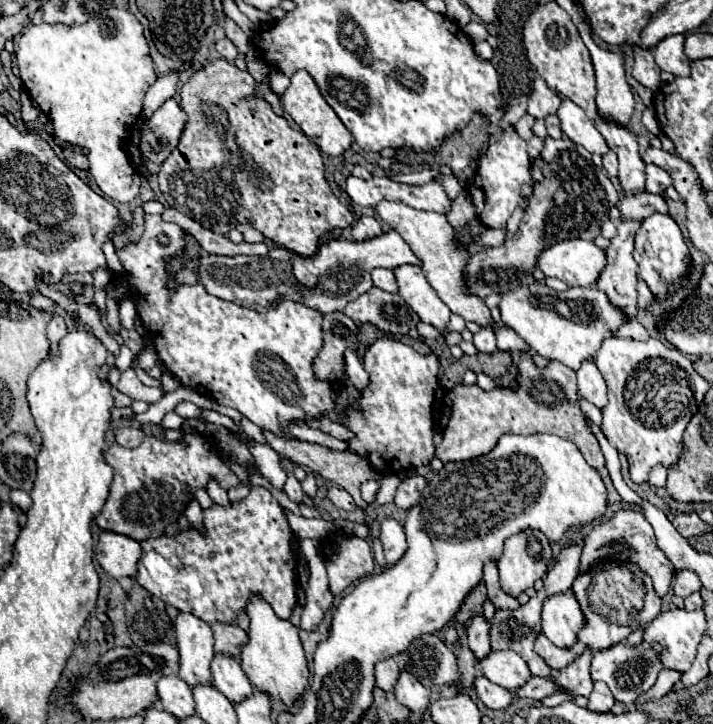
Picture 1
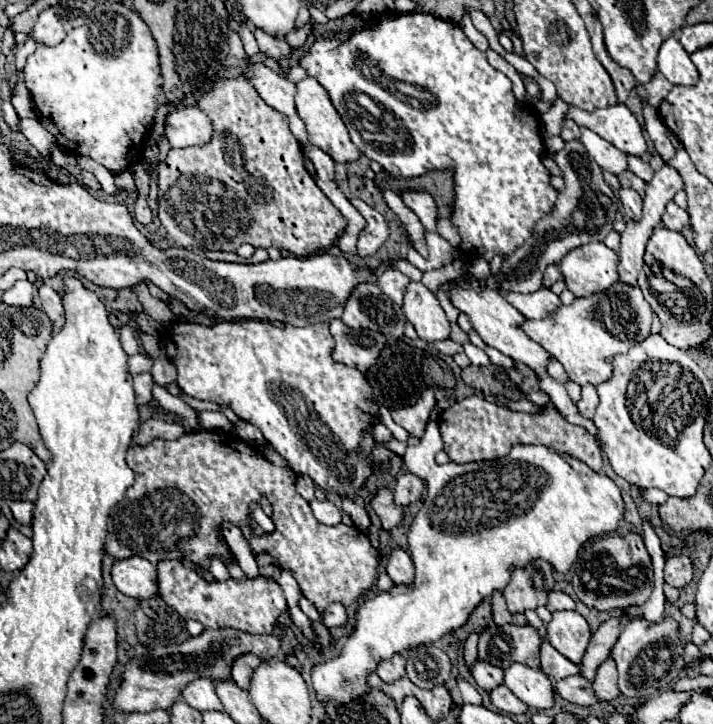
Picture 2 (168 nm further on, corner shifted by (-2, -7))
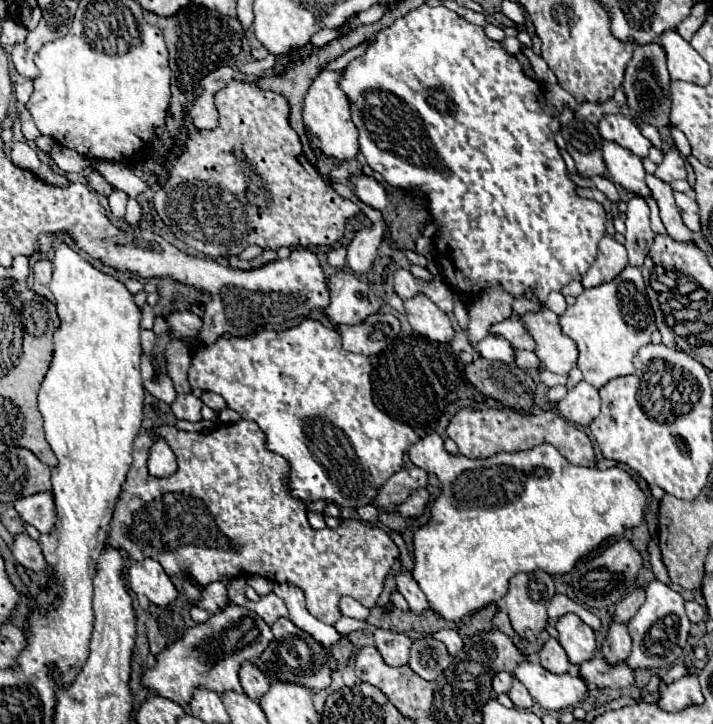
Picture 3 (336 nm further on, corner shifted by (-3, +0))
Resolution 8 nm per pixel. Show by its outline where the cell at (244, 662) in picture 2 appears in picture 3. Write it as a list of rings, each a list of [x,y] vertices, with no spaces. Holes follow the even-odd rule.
[[[251,661],[241,665],[239,679],[245,689],[245,695],[251,697],[253,701],[259,701],[263,697],[263,693],[267,693],[267,689],[269,689],[269,677]]]

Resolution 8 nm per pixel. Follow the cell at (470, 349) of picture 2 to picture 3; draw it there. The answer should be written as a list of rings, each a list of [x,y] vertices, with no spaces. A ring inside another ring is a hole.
[[[485,337],[483,341],[479,341],[475,347],[475,351],[479,351],[485,359],[497,359],[497,361],[505,361],[505,363],[513,363],[517,357],[517,349],[499,337]]]

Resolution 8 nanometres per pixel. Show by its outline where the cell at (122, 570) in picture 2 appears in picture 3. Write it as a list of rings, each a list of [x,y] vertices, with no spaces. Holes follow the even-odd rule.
[[[155,559],[131,563],[127,569],[129,589],[137,595],[145,595],[157,607],[165,607],[177,599],[177,589],[171,577]]]

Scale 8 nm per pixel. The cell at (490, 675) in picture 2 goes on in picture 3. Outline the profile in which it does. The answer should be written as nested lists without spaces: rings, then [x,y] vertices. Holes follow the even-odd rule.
[[[505,671],[497,673],[497,675],[493,677],[493,689],[495,689],[495,693],[497,693],[497,695],[501,695],[501,693],[509,693],[509,689],[511,689],[511,681],[513,681],[513,677],[511,677],[509,673],[505,673]]]

